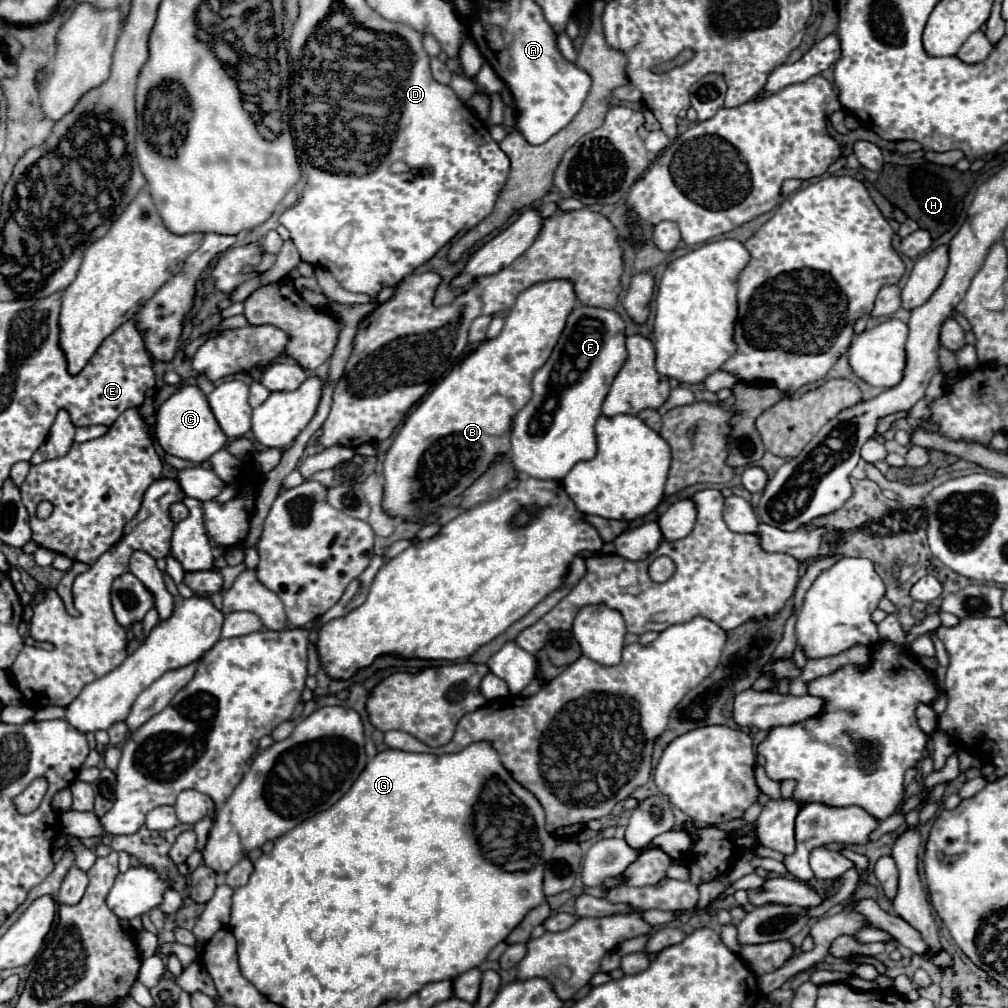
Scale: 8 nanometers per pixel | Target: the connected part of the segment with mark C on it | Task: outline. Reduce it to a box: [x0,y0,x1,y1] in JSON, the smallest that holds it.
[156,385,228,463]

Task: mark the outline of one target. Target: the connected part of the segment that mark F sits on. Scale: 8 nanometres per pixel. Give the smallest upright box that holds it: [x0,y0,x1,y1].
[510,305,628,479]

